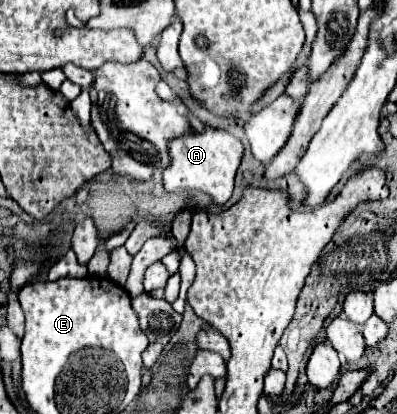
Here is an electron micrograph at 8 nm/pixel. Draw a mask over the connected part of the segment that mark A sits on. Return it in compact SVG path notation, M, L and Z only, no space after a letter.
M210 125L202 127L204 131L196 131L192 135L184 135L178 139L172 139L168 143L168 153L170 153L170 167L164 169L164 189L174 193L174 191L204 191L208 193L216 203L224 205L230 201L232 191L234 191L234 177L240 167L242 155L244 155L244 145L240 139L226 131L218 131Z

